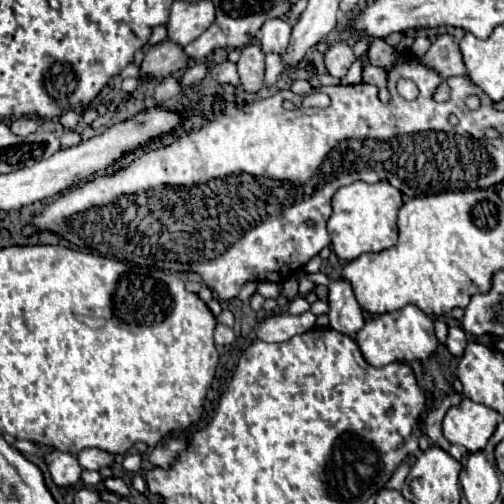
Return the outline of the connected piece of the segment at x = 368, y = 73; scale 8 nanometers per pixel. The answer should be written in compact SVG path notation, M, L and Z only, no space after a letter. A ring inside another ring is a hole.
M366 64L364 66L364 76L362 76L362 80L366 82L366 84L374 84L374 86L378 86L378 88L386 88L386 70L384 68L376 68L376 66L372 66L372 64Z

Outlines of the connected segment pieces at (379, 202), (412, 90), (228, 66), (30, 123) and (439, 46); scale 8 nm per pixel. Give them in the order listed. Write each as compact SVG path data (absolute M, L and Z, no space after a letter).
M354 182L338 188L332 198L332 216L328 220L328 234L336 256L342 260L354 260L366 252L382 252L394 246L398 240L396 214L400 206L402 194L388 182Z
M408 79L399 80L397 83L397 91L406 100L413 100L419 94L417 86Z
M224 62L224 64L218 64L218 66L212 66L210 68L210 74L214 80L218 80L220 84L232 84L232 86L238 86L238 70L236 70L236 64L232 62Z
M18 118L18 120L14 120L14 122L10 124L10 130L12 130L14 134L18 134L18 136L32 134L32 132L36 132L36 128L38 128L38 124L36 124L32 118Z
M440 34L422 58L412 58L412 60L438 72L442 76L442 80L448 80L450 76L466 74L466 68L462 62L462 52L460 52L454 36L450 36L450 34Z

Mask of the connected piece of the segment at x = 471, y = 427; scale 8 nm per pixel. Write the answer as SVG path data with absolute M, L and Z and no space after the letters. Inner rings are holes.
M464 398L444 416L444 436L452 444L464 446L468 452L478 452L486 446L498 424L498 412Z

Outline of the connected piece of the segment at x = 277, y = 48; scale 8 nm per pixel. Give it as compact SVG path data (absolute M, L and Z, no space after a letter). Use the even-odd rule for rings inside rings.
M274 18L264 22L262 26L262 36L260 36L260 44L264 54L274 52L274 54L284 54L288 48L288 40L290 40L290 24L286 20Z

